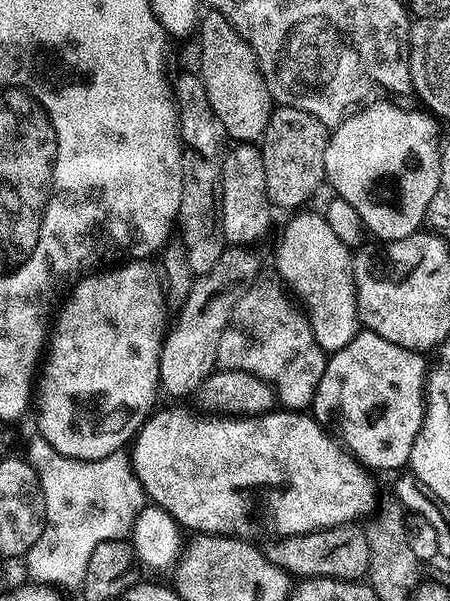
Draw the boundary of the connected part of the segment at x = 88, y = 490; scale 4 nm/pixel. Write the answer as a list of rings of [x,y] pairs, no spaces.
[[[43,458],[35,462],[42,494],[43,522],[42,532],[31,548],[47,546],[47,554],[53,550],[71,550],[85,556],[86,562],[89,562],[90,555],[101,542],[120,539],[135,523],[141,509],[146,507],[146,493],[128,465],[123,464],[113,476],[106,476],[107,464],[104,460],[71,461],[65,458],[58,462],[55,465]]]

